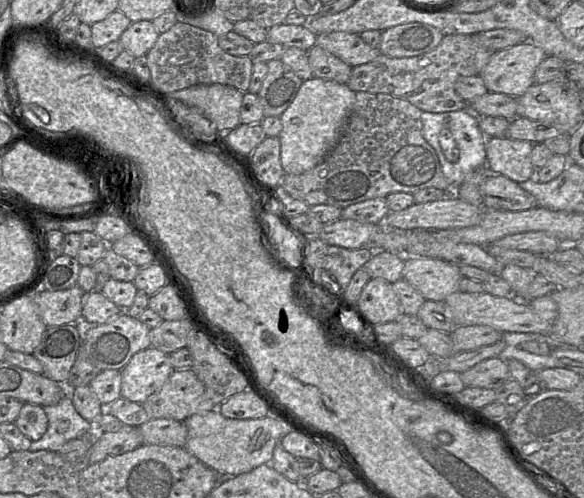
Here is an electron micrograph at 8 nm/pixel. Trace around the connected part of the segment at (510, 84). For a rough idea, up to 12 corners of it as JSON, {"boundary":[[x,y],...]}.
{"boundary":[[530,41],[494,52],[480,77],[518,98],[546,53]]}

